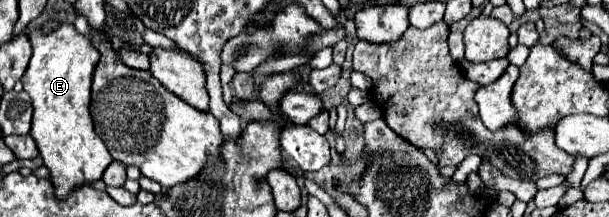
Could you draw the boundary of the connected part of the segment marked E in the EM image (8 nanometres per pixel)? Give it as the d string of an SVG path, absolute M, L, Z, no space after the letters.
M58 23L50 33L36 27L28 37L34 53L22 75L22 83L34 107L30 135L36 139L40 157L50 169L56 195L64 199L64 195L74 187L100 179L112 163L112 157L104 147L104 141L96 135L90 117L90 87L96 63L100 61L100 51L96 51L92 41L80 35L72 23Z

